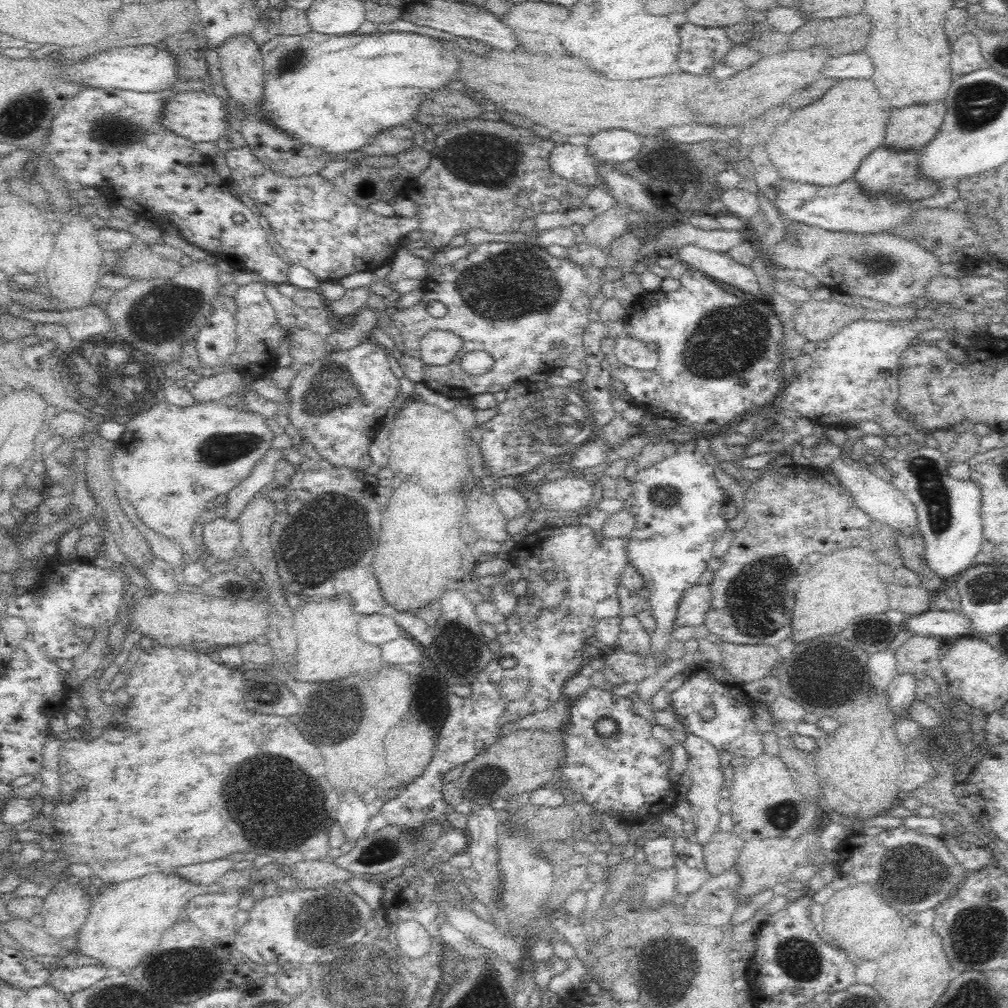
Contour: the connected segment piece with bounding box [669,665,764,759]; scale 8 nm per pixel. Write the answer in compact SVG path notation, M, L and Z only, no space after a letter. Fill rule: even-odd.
M705 665L694 676L687 678L678 690L674 690L669 700L676 723L681 723L686 733L710 742L718 753L728 751L733 757L743 756L750 759L763 754L762 735L753 723L754 711L749 704L751 698L742 689L741 683L716 681ZM704 708L714 708L716 717L703 720L700 712Z

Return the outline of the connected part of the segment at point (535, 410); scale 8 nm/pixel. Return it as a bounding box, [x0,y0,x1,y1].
[478,378,593,479]

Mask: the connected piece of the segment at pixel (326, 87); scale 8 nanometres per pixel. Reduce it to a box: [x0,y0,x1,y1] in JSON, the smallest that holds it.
[257,29,458,155]

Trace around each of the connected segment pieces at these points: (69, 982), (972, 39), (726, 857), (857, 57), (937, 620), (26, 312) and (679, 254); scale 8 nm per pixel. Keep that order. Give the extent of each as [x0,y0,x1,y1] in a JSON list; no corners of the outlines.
[[46,965,110,996],[950,31,989,77],[703,832,745,876],[820,52,872,78],[903,610,972,641],[4,301,113,343],[669,245,762,298]]

